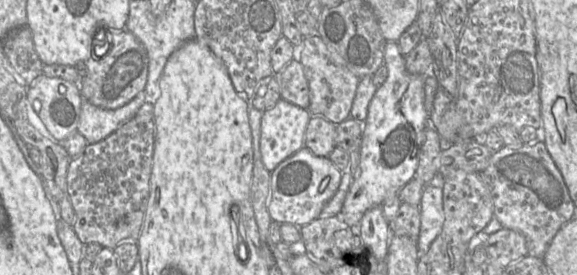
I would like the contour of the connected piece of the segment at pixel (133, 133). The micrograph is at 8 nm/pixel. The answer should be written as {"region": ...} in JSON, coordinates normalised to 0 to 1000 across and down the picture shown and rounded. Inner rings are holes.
{"region":[[[231,422],[185,502],[153,524],[135,567],[123,575],[116,625],[116,698],[132,778],[123,822],[144,887],[168,884],[191,905],[213,880],[237,887],[260,705],[269,505],[267,436]]]}

